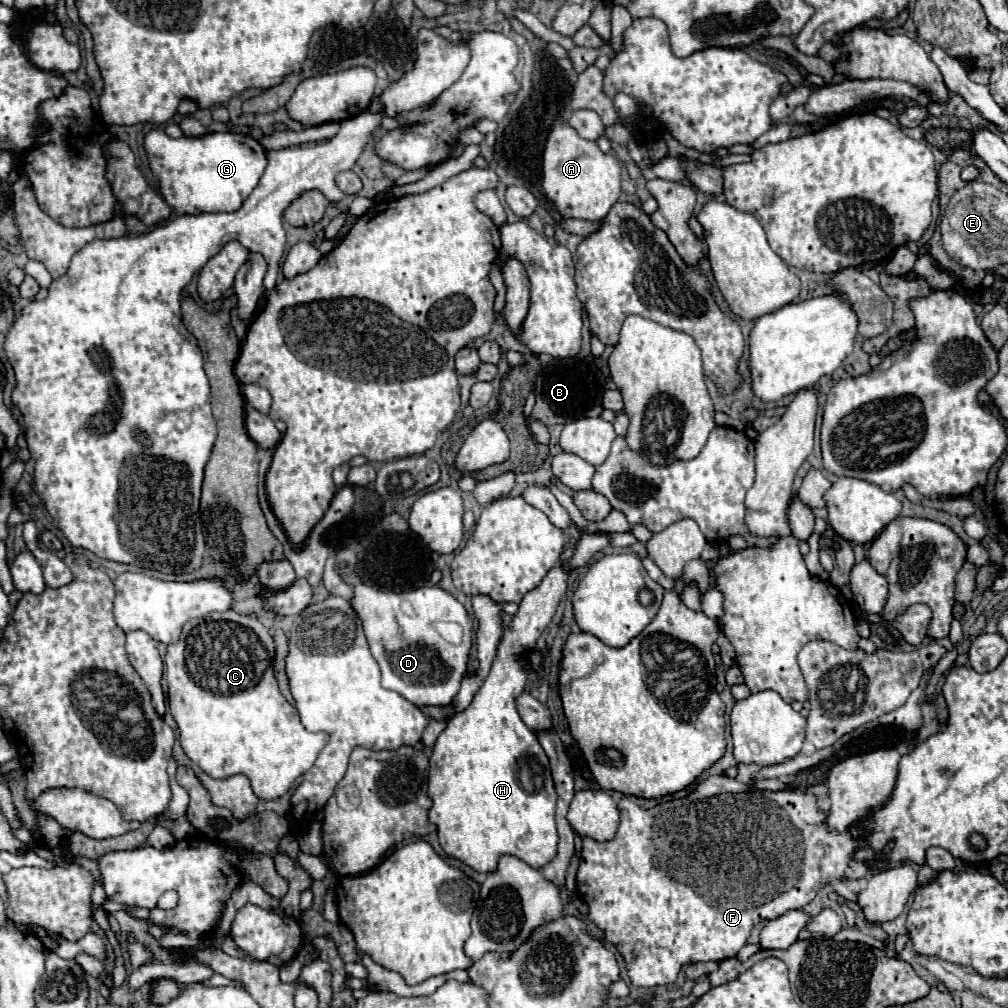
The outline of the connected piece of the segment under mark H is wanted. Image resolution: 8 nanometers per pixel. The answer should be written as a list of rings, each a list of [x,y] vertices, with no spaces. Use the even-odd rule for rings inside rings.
[[[554,567],[536,589],[524,595],[518,613],[512,617],[512,623],[508,625],[504,637],[500,639],[496,659],[492,663],[492,669],[484,685],[474,695],[468,709],[456,713],[448,721],[446,729],[440,733],[432,749],[428,795],[434,805],[428,817],[438,827],[438,839],[442,849],[450,857],[456,857],[466,865],[470,865],[474,871],[482,871],[482,873],[494,871],[500,855],[514,855],[518,859],[524,859],[534,869],[544,867],[548,861],[556,857],[556,843],[558,843],[556,821],[554,821],[556,789],[550,775],[550,763],[534,731],[528,729],[520,719],[514,699],[524,691],[526,675],[528,675],[528,653],[536,647],[540,633],[554,617],[558,601],[566,593],[568,575],[570,573],[564,571],[562,567]]]

